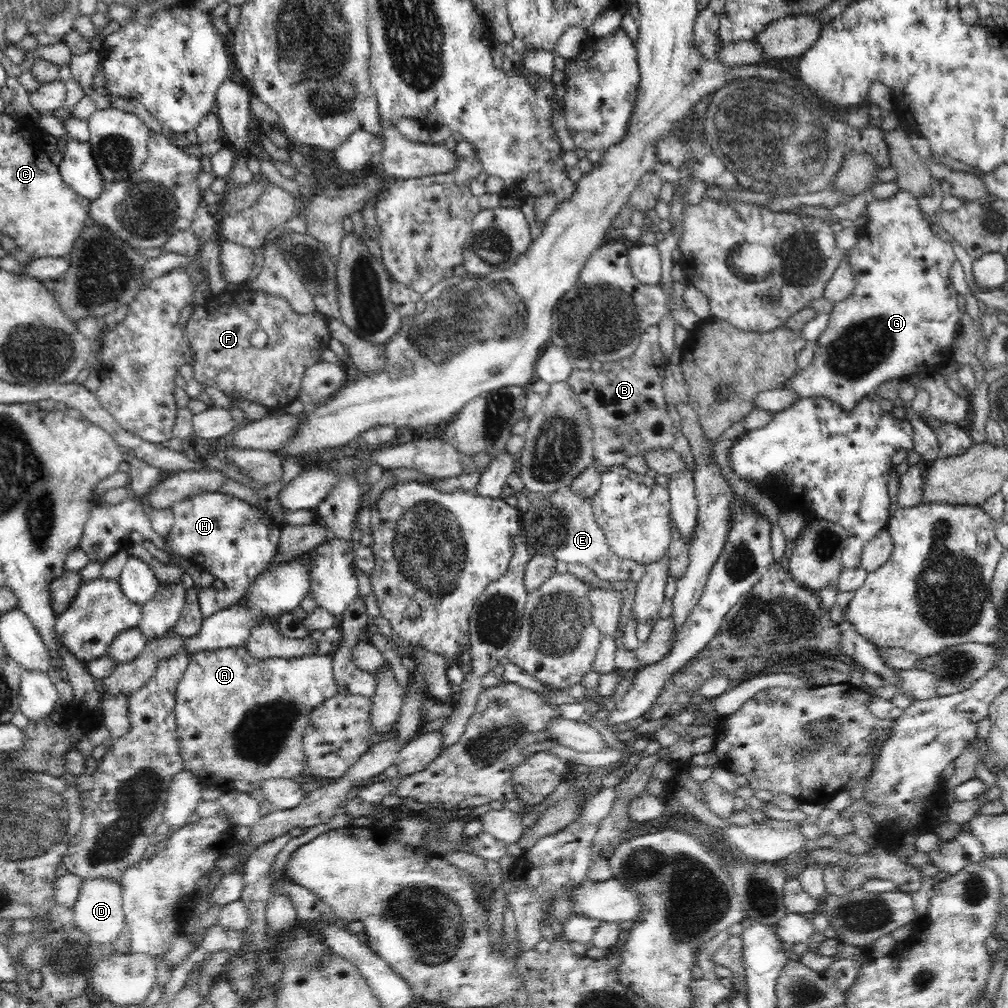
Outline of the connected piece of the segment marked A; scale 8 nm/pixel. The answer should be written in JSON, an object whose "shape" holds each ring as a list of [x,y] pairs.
{"shape":[[[245,646],[198,651],[178,681],[174,715],[178,725],[180,755],[184,770],[204,780],[217,780],[223,792],[252,792],[268,778],[293,779],[306,770],[303,738],[309,714],[326,700],[336,697],[332,655],[310,654],[300,658],[270,657],[258,660]]]}

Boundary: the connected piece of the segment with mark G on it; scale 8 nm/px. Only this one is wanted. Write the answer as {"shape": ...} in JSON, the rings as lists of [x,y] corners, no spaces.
{"shape":[[[900,189],[893,196],[887,199],[872,199],[866,205],[866,211],[869,215],[869,219],[864,222],[862,228],[859,228],[860,240],[854,248],[845,252],[846,259],[850,261],[850,267],[854,270],[854,281],[856,286],[852,290],[852,294],[834,304],[830,312],[829,324],[827,330],[818,338],[815,348],[814,361],[805,370],[799,370],[788,383],[785,383],[784,390],[791,390],[799,396],[799,400],[802,398],[818,398],[818,396],[824,396],[834,400],[843,410],[853,410],[856,404],[866,398],[868,394],[877,390],[878,386],[882,382],[888,382],[892,380],[899,380],[904,382],[908,380],[910,376],[916,376],[916,374],[934,374],[934,372],[940,373],[940,368],[944,368],[946,364],[950,364],[953,360],[952,355],[952,342],[954,342],[954,336],[956,336],[956,326],[960,322],[961,313],[958,309],[958,292],[952,286],[948,277],[948,271],[952,266],[956,255],[952,246],[948,244],[948,241],[940,239],[934,235],[932,227],[928,221],[924,221],[924,213],[920,208],[918,199],[908,191]]]}

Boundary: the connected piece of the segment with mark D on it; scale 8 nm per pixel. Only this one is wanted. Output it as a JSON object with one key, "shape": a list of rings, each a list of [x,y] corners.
{"shape":[[[93,879],[83,882],[79,898],[73,908],[77,927],[84,931],[96,945],[112,944],[125,930],[126,917],[123,911],[121,885],[108,879]]]}

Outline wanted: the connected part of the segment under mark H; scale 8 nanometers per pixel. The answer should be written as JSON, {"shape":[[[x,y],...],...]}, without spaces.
{"shape":[[[206,491],[175,502],[173,510],[174,522],[170,534],[166,537],[168,544],[164,551],[178,553],[197,568],[210,572],[215,579],[225,584],[224,600],[200,600],[204,617],[233,606],[240,596],[248,590],[262,574],[280,565],[273,562],[277,553],[281,525],[274,524],[268,514],[261,508],[252,506],[237,497],[219,491]]]}

